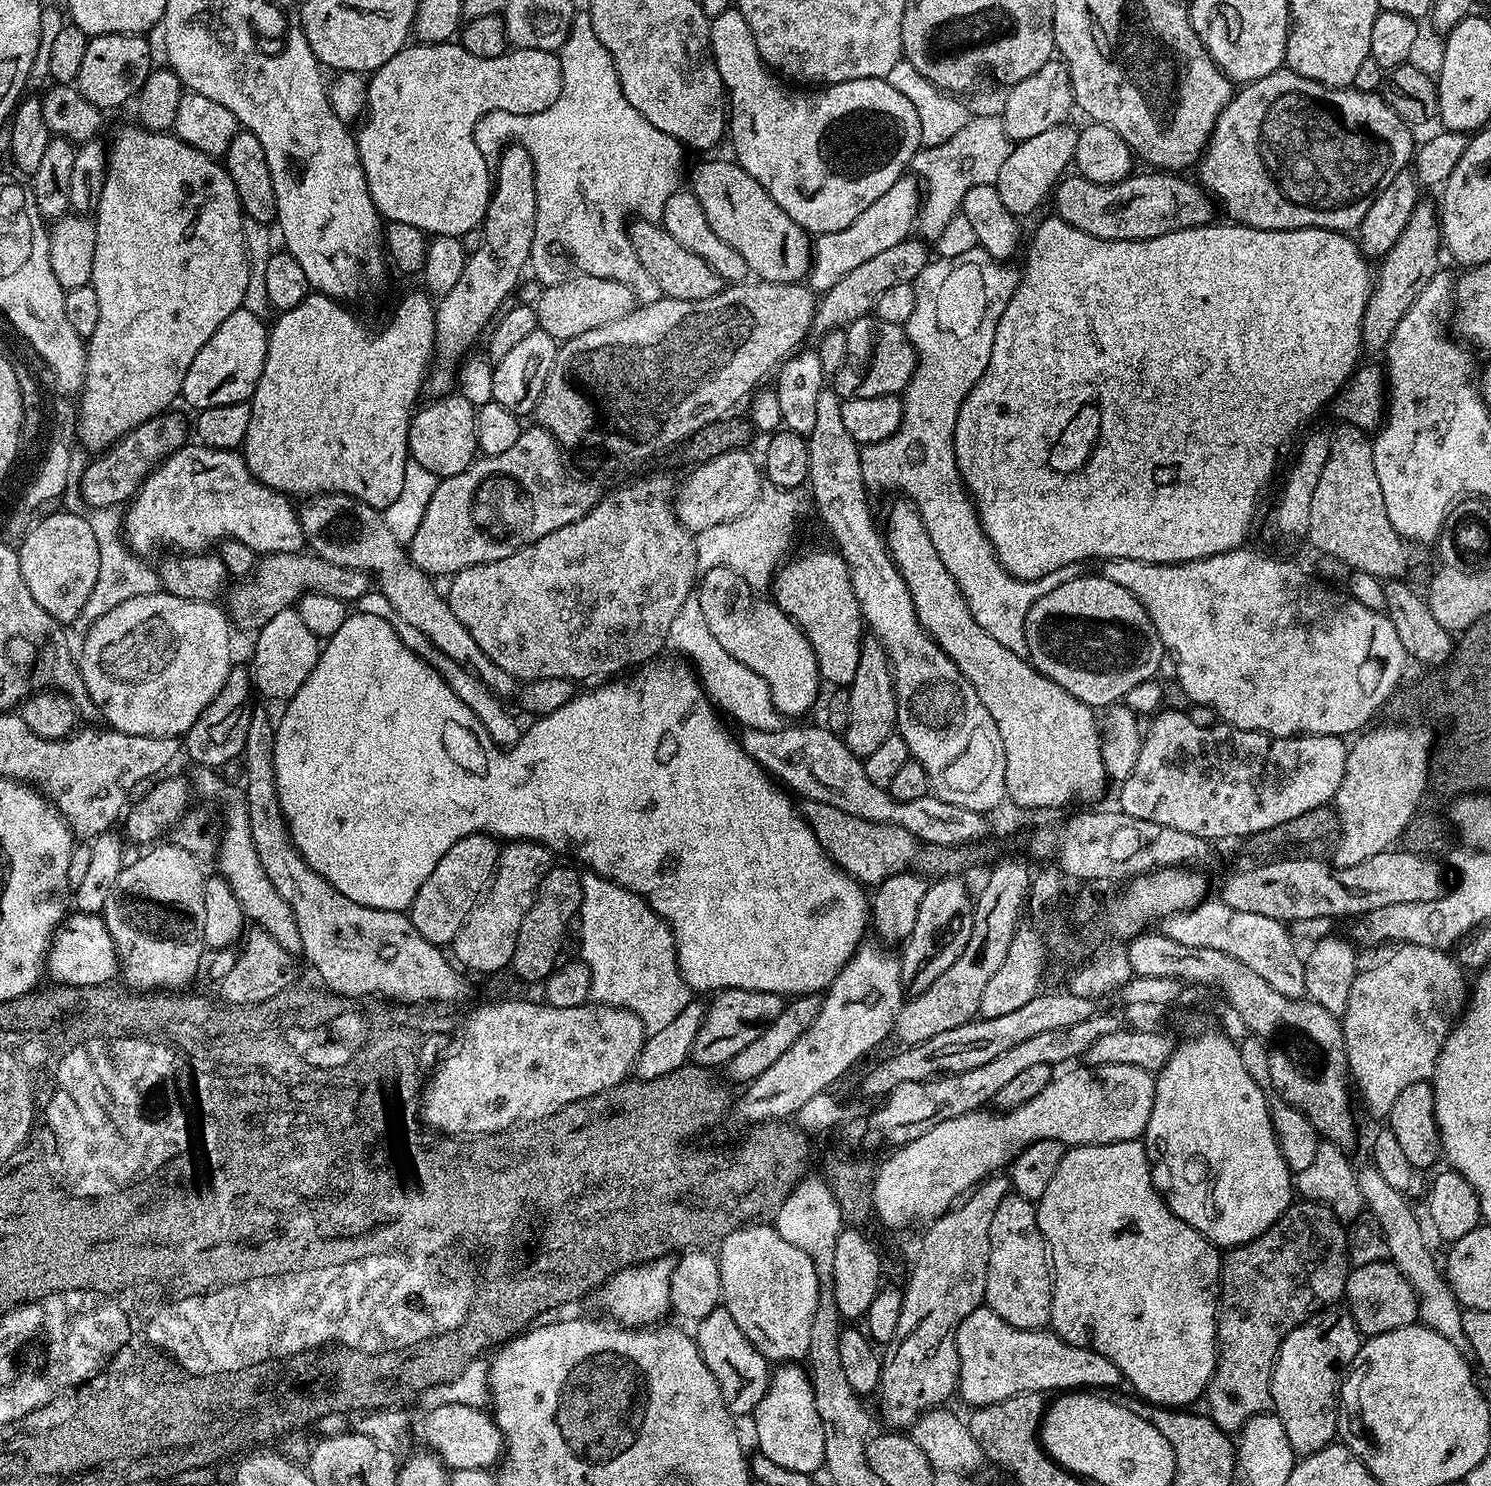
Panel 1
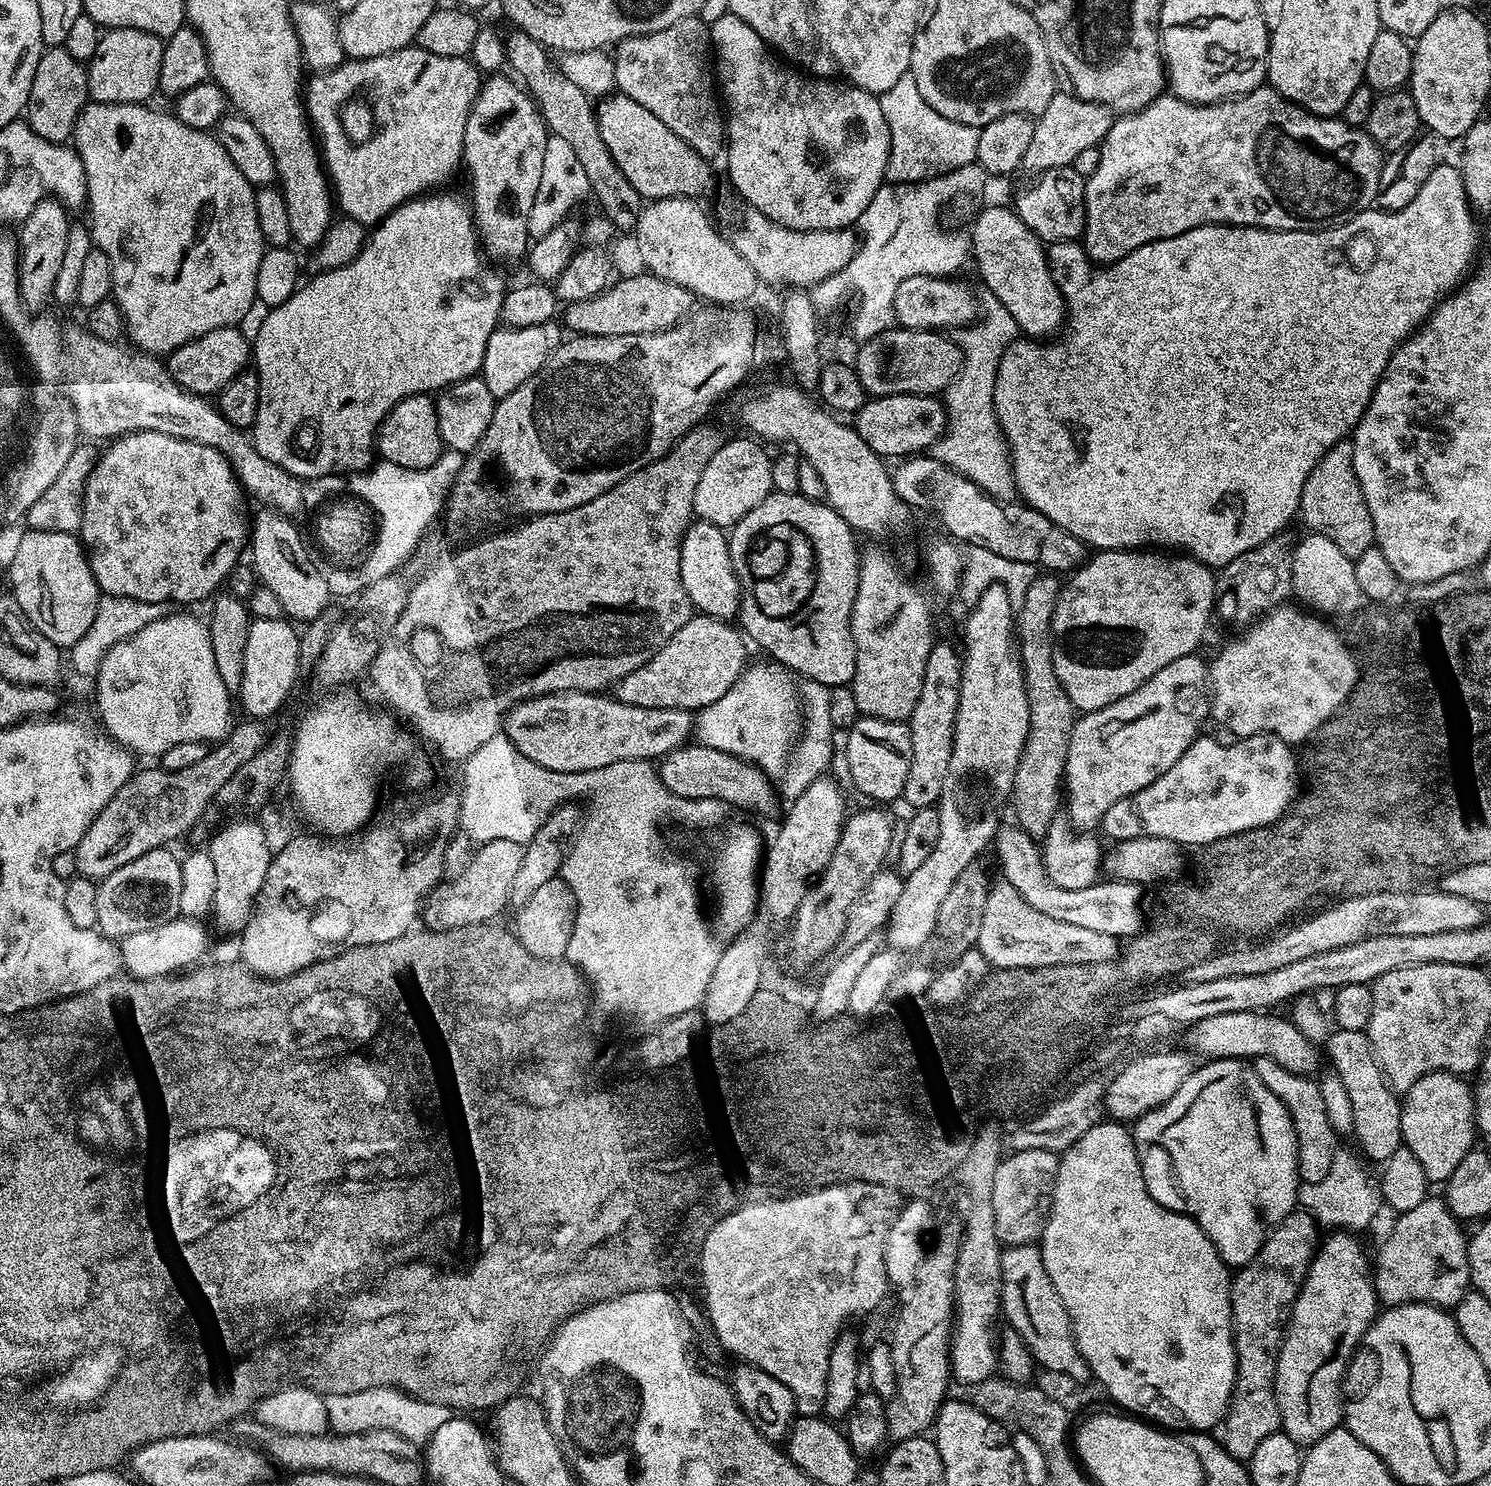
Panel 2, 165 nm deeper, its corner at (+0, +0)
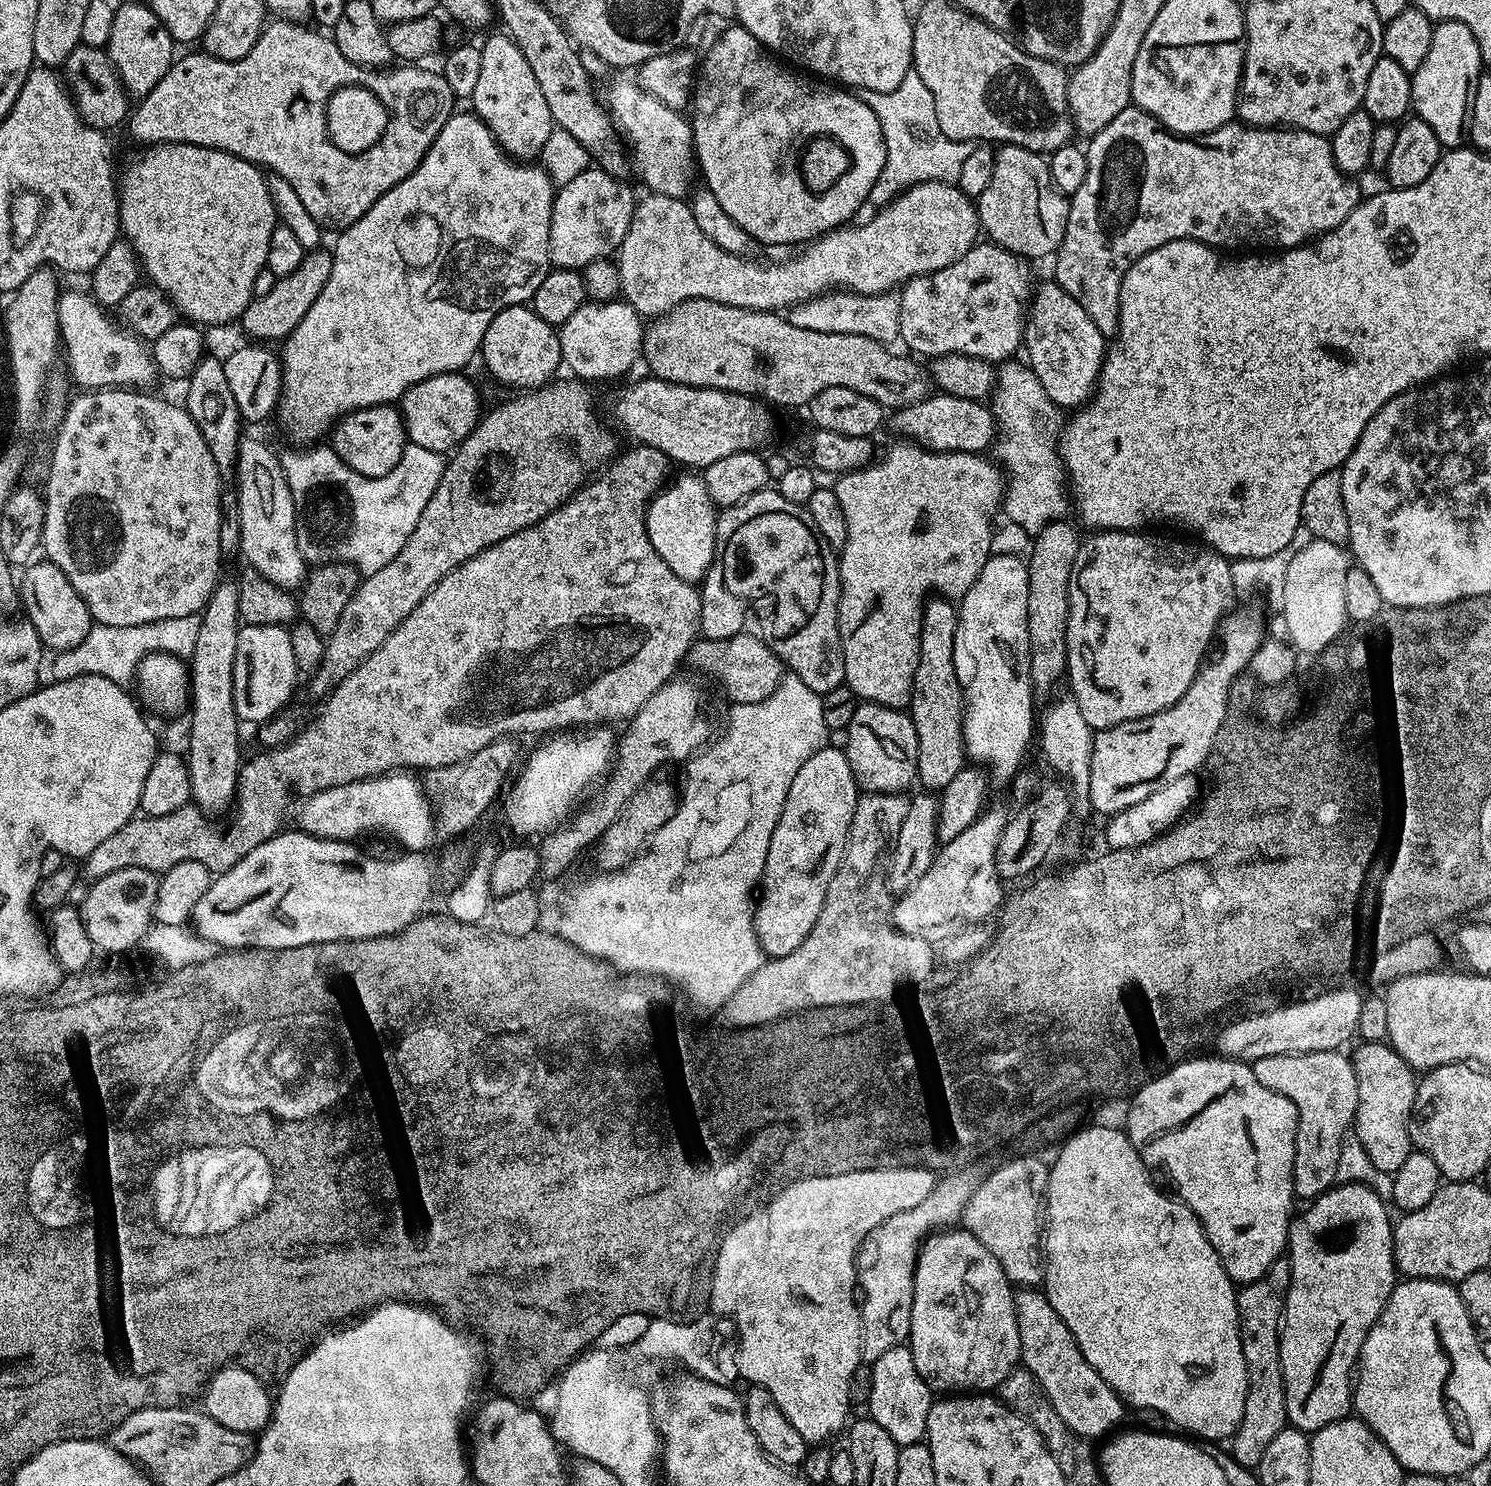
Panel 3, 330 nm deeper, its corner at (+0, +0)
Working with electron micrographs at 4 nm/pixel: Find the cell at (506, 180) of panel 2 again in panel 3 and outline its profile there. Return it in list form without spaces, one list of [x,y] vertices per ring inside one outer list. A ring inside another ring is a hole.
[[[507,33],[492,34],[481,43],[476,83],[470,101],[473,113],[488,126],[501,148],[520,162],[537,159],[554,129],[554,121],[530,64]]]

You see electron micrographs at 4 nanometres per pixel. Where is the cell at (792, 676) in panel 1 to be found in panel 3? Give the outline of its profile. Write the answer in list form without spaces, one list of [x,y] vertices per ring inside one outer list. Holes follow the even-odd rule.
[[[684,474],[664,485],[644,513],[644,525],[654,550],[687,584],[703,581],[712,561],[716,559],[717,505],[713,504],[703,479],[696,474]]]

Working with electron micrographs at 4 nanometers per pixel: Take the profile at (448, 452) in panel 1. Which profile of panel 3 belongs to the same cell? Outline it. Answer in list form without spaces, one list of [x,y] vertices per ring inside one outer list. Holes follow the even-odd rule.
[[[374,404],[370,408],[358,408],[355,412],[349,412],[340,417],[330,432],[330,447],[337,452],[338,458],[358,474],[370,478],[382,478],[390,474],[390,470],[398,466],[407,443],[409,439],[404,432],[400,409],[390,404]]]

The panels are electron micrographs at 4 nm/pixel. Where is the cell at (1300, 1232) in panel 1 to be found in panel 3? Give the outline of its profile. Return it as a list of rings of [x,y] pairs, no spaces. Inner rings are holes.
[[[1287,1259],[1276,1260],[1268,1273],[1258,1278],[1258,1282],[1243,1285],[1236,1298],[1248,1385],[1242,1422],[1236,1427],[1236,1434],[1230,1440],[1230,1455],[1242,1466],[1253,1470],[1259,1469],[1262,1454],[1266,1454],[1266,1446],[1270,1446],[1274,1437],[1288,1424],[1284,1379],[1280,1365],[1280,1326],[1284,1314],[1284,1296],[1290,1286],[1291,1269],[1292,1266]]]

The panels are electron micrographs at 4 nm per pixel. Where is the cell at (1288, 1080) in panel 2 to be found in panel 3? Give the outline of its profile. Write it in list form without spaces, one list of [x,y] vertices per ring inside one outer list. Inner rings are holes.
[[[1343,1051],[1335,1052],[1297,1052],[1291,1056],[1271,1056],[1251,1061],[1254,1078],[1266,1086],[1266,1090],[1274,1090],[1296,1107],[1296,1153],[1294,1154],[1294,1186],[1293,1193],[1300,1196],[1304,1202],[1311,1202],[1327,1192],[1337,1183],[1336,1167],[1338,1154],[1342,1150],[1344,1141],[1349,1135],[1356,1119],[1358,1106],[1358,1082],[1356,1072],[1352,1068],[1352,1061]]]

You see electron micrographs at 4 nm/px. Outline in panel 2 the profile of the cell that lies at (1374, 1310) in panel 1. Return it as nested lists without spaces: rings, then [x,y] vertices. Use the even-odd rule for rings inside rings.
[[[1429,1194],[1418,1206],[1414,1206],[1414,1210],[1406,1210],[1399,1213],[1395,1217],[1396,1225],[1392,1228],[1392,1233],[1384,1240],[1384,1245],[1380,1248],[1380,1253],[1374,1256],[1374,1271],[1372,1273],[1372,1284],[1376,1288],[1376,1298],[1381,1305],[1389,1308],[1397,1308],[1399,1304],[1435,1304],[1436,1307],[1445,1310],[1455,1309],[1458,1302],[1462,1302],[1462,1298],[1470,1290],[1472,1279],[1470,1278],[1470,1262],[1468,1261],[1468,1241],[1469,1237],[1464,1236],[1461,1221],[1452,1215],[1452,1211],[1446,1206],[1446,1202],[1439,1195]]]

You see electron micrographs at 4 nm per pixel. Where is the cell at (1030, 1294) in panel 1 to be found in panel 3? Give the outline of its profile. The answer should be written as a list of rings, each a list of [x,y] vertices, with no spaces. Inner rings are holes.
[[[1032,1286],[1021,1287],[1015,1297],[1020,1360],[1023,1367],[1034,1374],[1054,1410],[1058,1410],[1058,1418],[1066,1422],[1072,1435],[1077,1438],[1085,1436],[1088,1440],[1099,1441],[1115,1433],[1123,1425],[1120,1423],[1124,1420],[1126,1405],[1120,1395],[1100,1377],[1098,1370],[1094,1370],[1094,1366],[1086,1362],[1070,1330],[1064,1325],[1062,1318],[1058,1318],[1054,1306],[1050,1306],[1048,1297]]]

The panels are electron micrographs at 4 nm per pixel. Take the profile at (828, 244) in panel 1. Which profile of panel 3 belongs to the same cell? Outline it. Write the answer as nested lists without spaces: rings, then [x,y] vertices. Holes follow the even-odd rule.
[[[635,79],[613,82],[606,99],[606,111],[612,117],[613,125],[622,133],[630,153],[631,167],[640,175],[647,191],[685,197],[693,183],[692,172],[694,176],[691,123],[685,117],[683,120],[677,109],[666,106],[666,102],[658,102],[658,98],[641,88]]]

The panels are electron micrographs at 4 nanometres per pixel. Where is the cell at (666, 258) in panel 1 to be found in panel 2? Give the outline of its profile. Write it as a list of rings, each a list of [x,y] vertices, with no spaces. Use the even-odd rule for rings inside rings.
[[[519,30],[507,33],[504,41],[504,55],[507,67],[513,68],[520,75],[519,83],[526,89],[528,95],[535,101],[541,118],[551,135],[562,138],[571,145],[578,154],[582,167],[586,170],[591,195],[600,203],[603,219],[607,220],[613,229],[631,233],[636,226],[636,220],[642,211],[642,197],[630,182],[622,175],[622,170],[610,158],[610,150],[606,150],[606,142],[602,142],[602,132],[598,130],[596,108],[593,97],[585,94],[574,82],[566,78],[559,67],[552,64],[553,57],[549,49],[539,44],[530,34]]]

